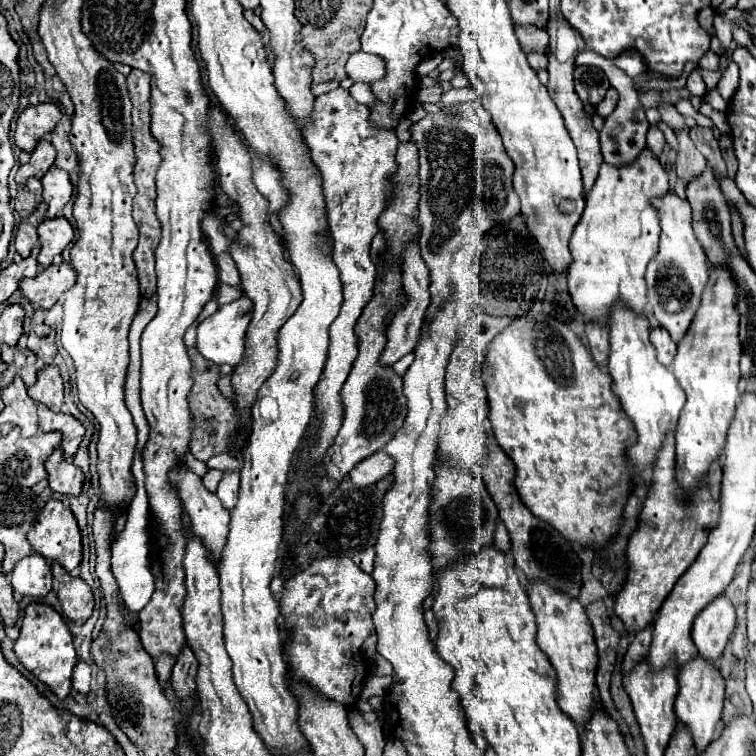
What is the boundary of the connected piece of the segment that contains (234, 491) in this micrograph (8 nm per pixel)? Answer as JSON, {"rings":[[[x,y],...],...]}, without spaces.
{"rings":[[[228,472],[228,474],[224,474],[224,478],[218,484],[216,496],[220,498],[220,502],[222,502],[222,506],[226,510],[232,510],[236,506],[236,500],[238,500],[238,482],[240,482],[238,472]]]}

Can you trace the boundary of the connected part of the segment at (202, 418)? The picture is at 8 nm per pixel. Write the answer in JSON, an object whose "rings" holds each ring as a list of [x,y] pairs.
{"rings":[[[188,348],[188,356],[192,362],[192,380],[194,386],[188,394],[188,410],[192,414],[192,436],[190,436],[190,450],[192,454],[206,462],[208,458],[212,458],[214,454],[224,452],[224,438],[228,438],[228,430],[232,430],[232,402],[228,402],[228,398],[224,398],[218,392],[218,366],[214,362],[208,362],[206,358],[200,356],[200,352],[196,348]]]}

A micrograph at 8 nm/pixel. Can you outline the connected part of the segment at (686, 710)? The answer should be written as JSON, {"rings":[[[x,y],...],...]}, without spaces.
{"rings":[[[696,658],[696,662],[692,662],[692,666],[688,666],[688,670],[684,670],[684,674],[678,674],[678,686],[680,686],[680,690],[676,696],[674,712],[676,712],[678,722],[682,726],[686,726],[688,732],[692,734],[694,746],[700,754],[714,740],[714,732],[716,732],[716,726],[722,716],[724,680],[720,678],[720,672],[716,666],[704,666],[704,662],[700,662],[700,658]]]}

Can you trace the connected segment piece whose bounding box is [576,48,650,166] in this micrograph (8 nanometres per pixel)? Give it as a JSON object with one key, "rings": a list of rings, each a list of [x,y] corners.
{"rings":[[[586,48],[586,52],[582,50],[576,56],[576,66],[580,66],[580,64],[596,64],[596,66],[600,66],[608,74],[610,84],[620,94],[620,102],[618,102],[616,110],[606,118],[606,124],[600,130],[600,148],[602,148],[602,156],[604,156],[606,164],[610,164],[610,166],[628,166],[646,148],[646,134],[648,134],[648,128],[650,128],[650,124],[646,120],[646,114],[644,114],[644,108],[638,102],[638,92],[634,90],[632,80],[620,68],[616,68],[612,60],[606,60],[604,56],[594,54],[594,50],[590,50],[590,48]]]}

